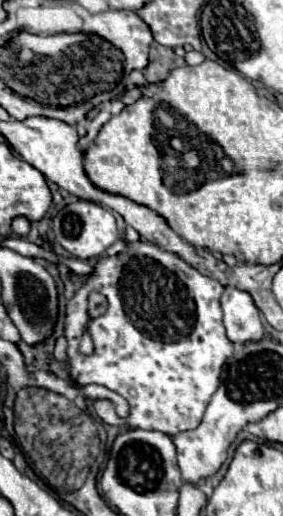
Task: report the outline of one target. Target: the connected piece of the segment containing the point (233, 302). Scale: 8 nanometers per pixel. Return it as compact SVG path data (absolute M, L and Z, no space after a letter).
M225 287L225 293L221 297L221 307L225 315L223 323L227 335L235 345L241 345L245 341L255 341L265 335L259 309L255 307L255 301L247 291Z

